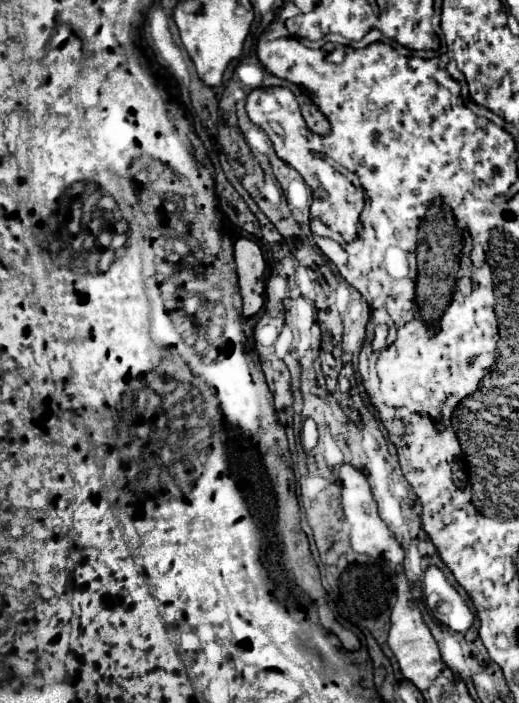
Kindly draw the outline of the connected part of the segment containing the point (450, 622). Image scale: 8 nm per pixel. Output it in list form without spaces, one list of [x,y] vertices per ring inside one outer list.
[[[427,568],[425,572],[425,600],[433,616],[451,630],[465,632],[473,624],[471,608],[439,568]]]

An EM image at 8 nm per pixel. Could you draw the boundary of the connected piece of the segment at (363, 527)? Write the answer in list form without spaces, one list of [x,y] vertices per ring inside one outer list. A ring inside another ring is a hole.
[[[343,464],[339,470],[339,476],[341,476],[341,484],[343,484],[341,504],[343,504],[345,520],[351,526],[351,548],[361,554],[375,554],[377,558],[387,558],[387,562],[395,564],[395,574],[403,574],[403,548],[395,540],[395,536],[387,528],[387,524],[379,518],[377,504],[371,496],[369,482],[367,482],[365,474],[351,464]]]

